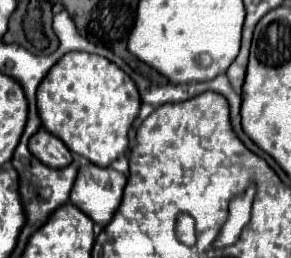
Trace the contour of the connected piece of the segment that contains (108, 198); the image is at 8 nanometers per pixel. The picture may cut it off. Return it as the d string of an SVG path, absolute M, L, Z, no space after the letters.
M89 162L79 168L69 202L103 228L119 208L125 184L125 174Z

